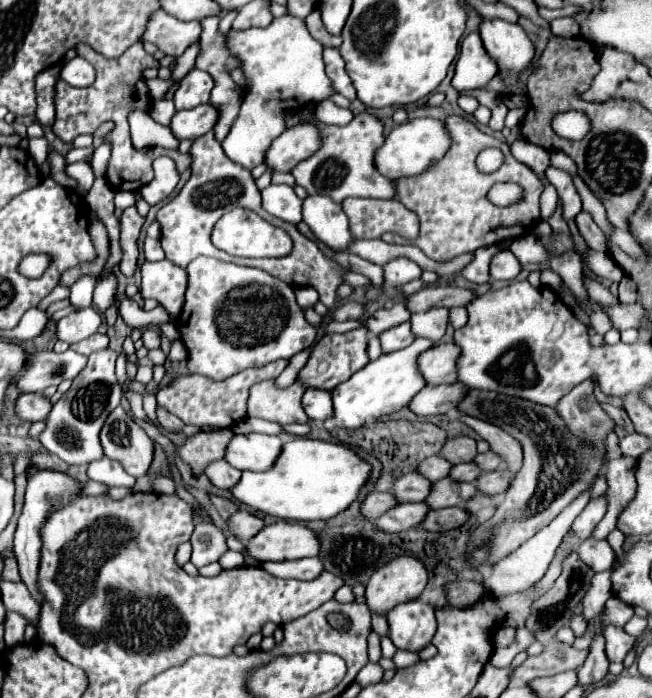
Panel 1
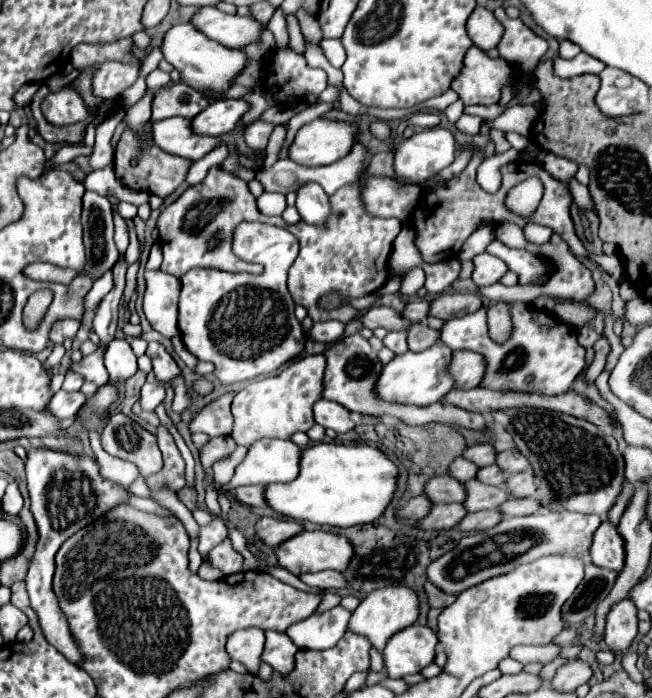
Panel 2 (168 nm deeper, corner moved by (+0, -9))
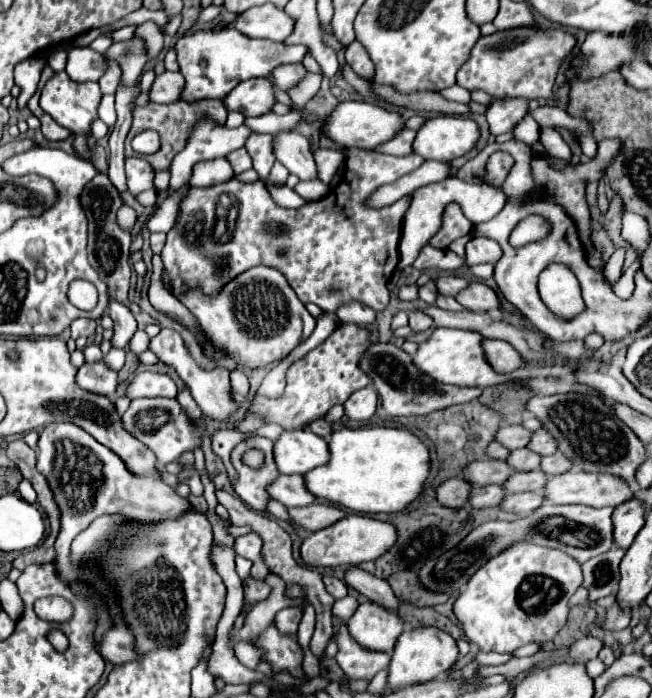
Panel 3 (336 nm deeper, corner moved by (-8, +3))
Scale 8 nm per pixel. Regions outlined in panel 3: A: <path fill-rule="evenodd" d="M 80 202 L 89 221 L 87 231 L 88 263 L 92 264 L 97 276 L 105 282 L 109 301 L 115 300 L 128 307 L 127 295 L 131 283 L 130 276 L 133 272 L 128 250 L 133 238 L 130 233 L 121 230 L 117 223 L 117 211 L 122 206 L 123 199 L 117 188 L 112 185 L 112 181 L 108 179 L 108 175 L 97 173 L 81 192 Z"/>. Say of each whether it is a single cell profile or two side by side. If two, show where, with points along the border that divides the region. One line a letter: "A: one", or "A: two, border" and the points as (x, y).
A: one

